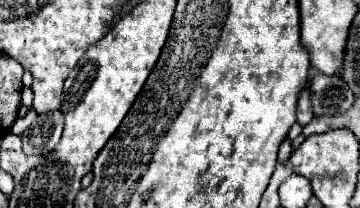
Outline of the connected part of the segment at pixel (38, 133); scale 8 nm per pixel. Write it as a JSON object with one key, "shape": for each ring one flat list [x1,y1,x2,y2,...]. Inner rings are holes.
{"shape":[[54,110,48,114,38,114,34,124,22,134,24,152,34,154,46,154,50,152,62,136,64,130,64,114,62,110]]}

